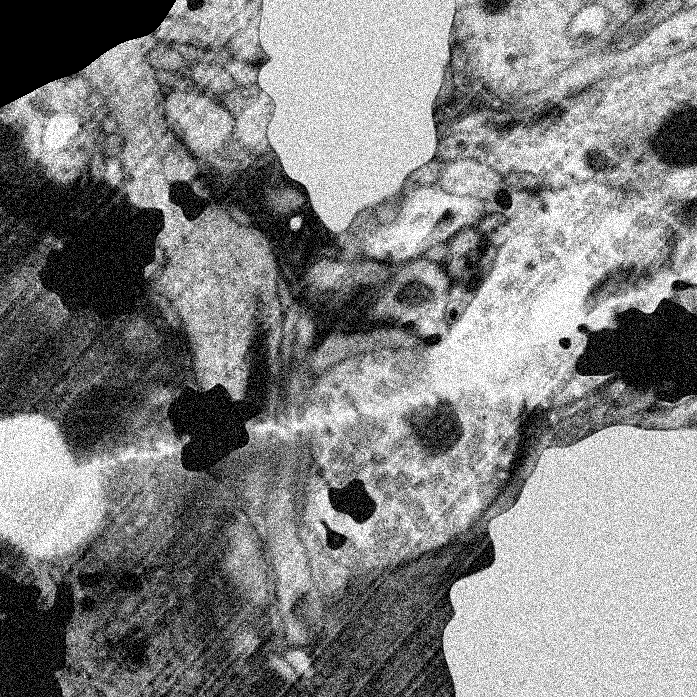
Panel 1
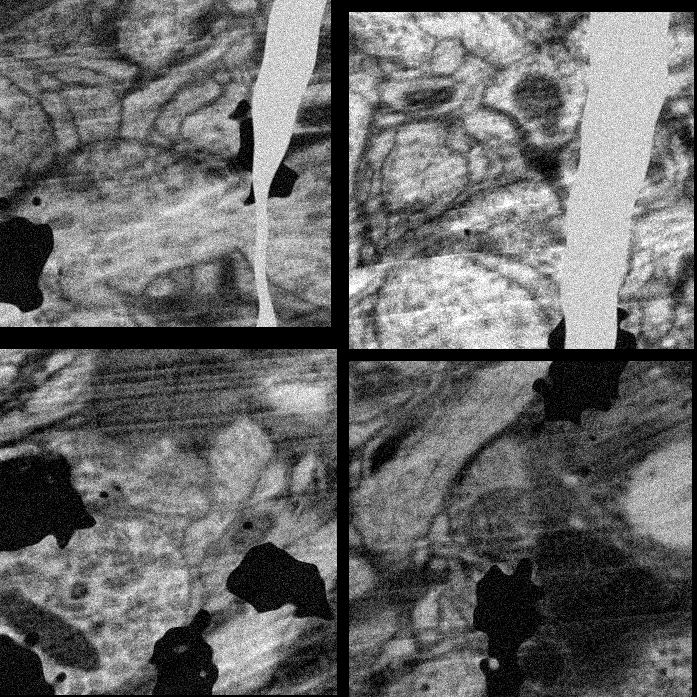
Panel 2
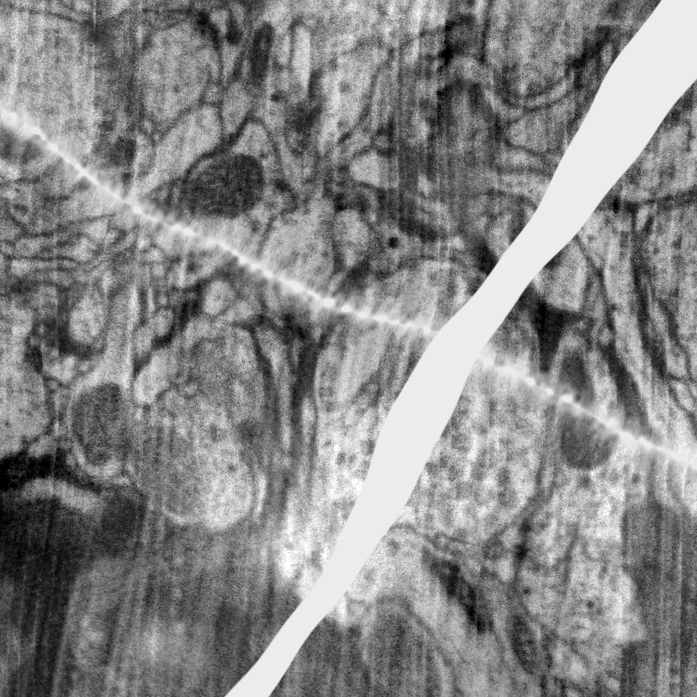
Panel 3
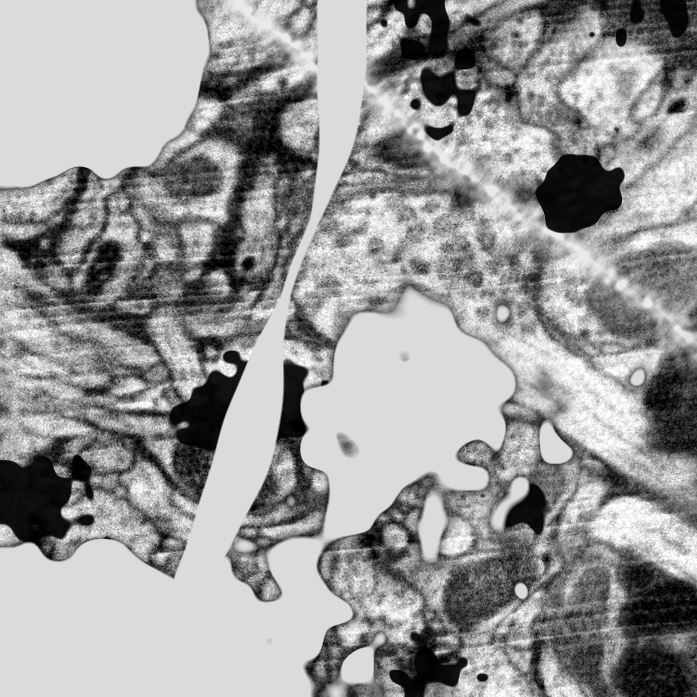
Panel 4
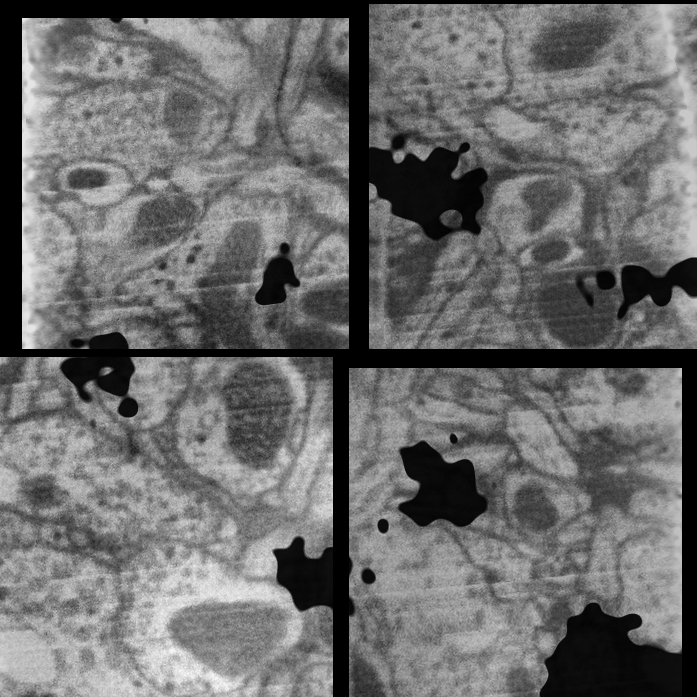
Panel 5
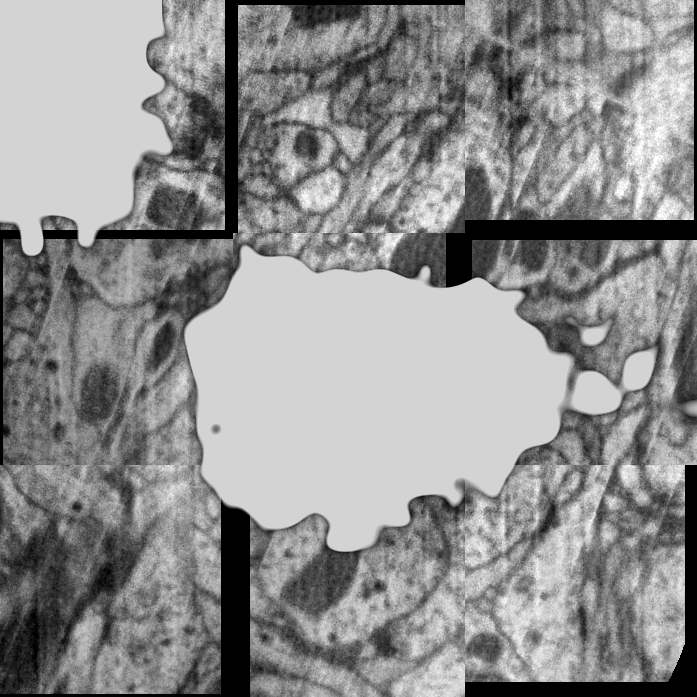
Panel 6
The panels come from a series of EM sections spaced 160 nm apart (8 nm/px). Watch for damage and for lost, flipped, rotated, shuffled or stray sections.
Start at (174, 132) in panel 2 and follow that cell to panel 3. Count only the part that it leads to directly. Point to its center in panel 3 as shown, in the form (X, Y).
(595, 311)

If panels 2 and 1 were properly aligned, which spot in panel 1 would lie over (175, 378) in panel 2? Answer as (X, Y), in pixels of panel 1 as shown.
(449, 695)

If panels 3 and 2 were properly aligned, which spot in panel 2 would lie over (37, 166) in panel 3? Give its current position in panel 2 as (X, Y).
(525, 323)

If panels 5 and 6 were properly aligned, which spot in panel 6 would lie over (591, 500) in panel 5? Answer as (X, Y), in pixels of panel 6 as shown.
(288, 215)

